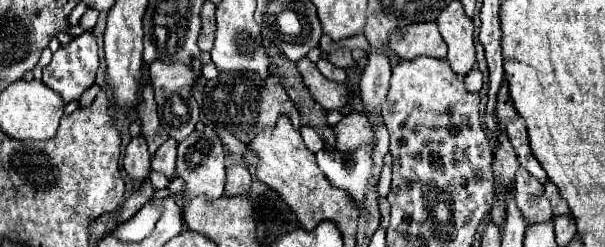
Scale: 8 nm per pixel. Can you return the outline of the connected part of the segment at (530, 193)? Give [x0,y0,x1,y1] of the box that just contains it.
[514,168,552,224]

